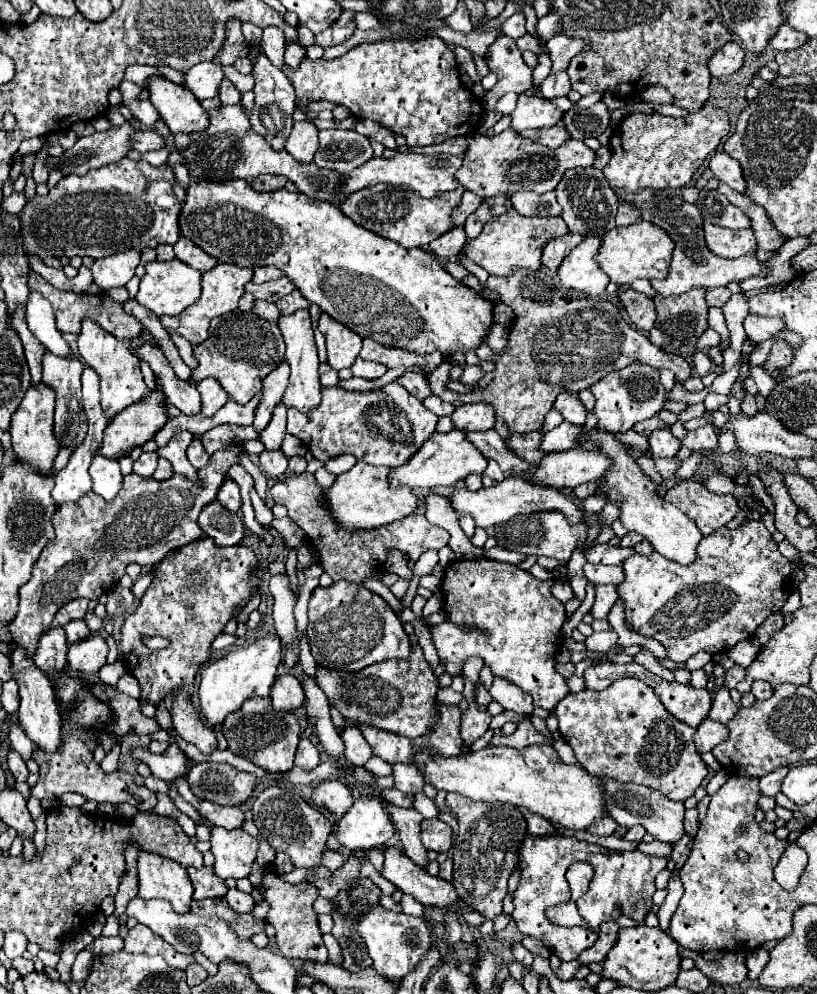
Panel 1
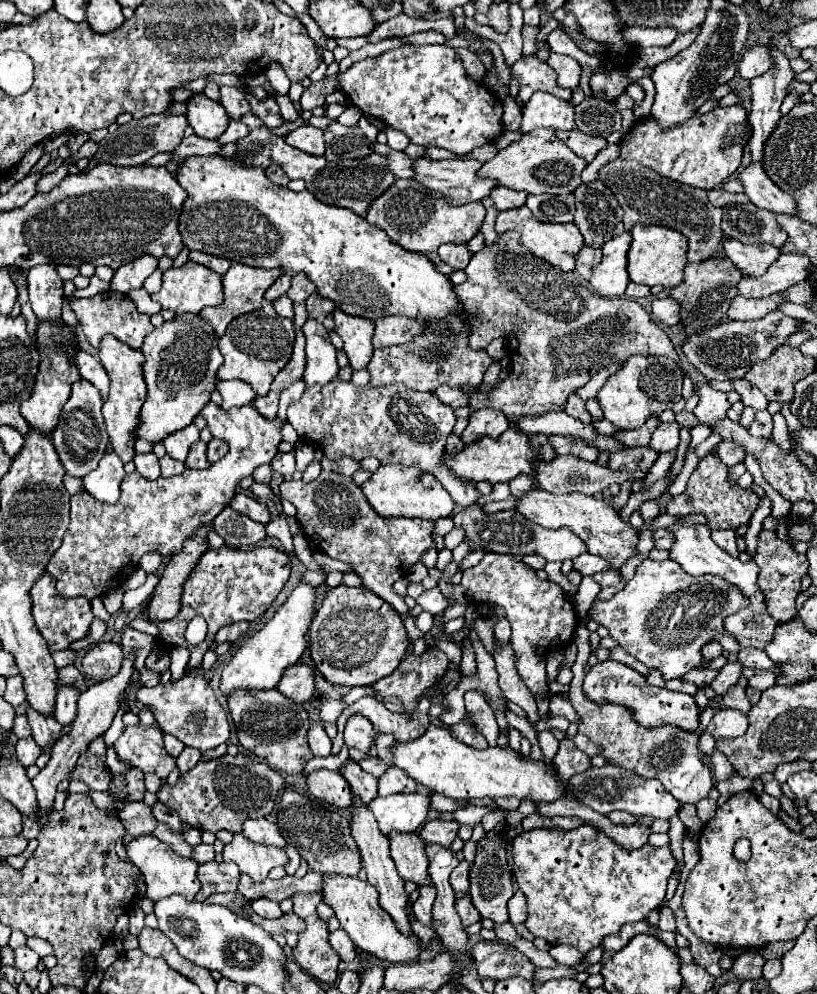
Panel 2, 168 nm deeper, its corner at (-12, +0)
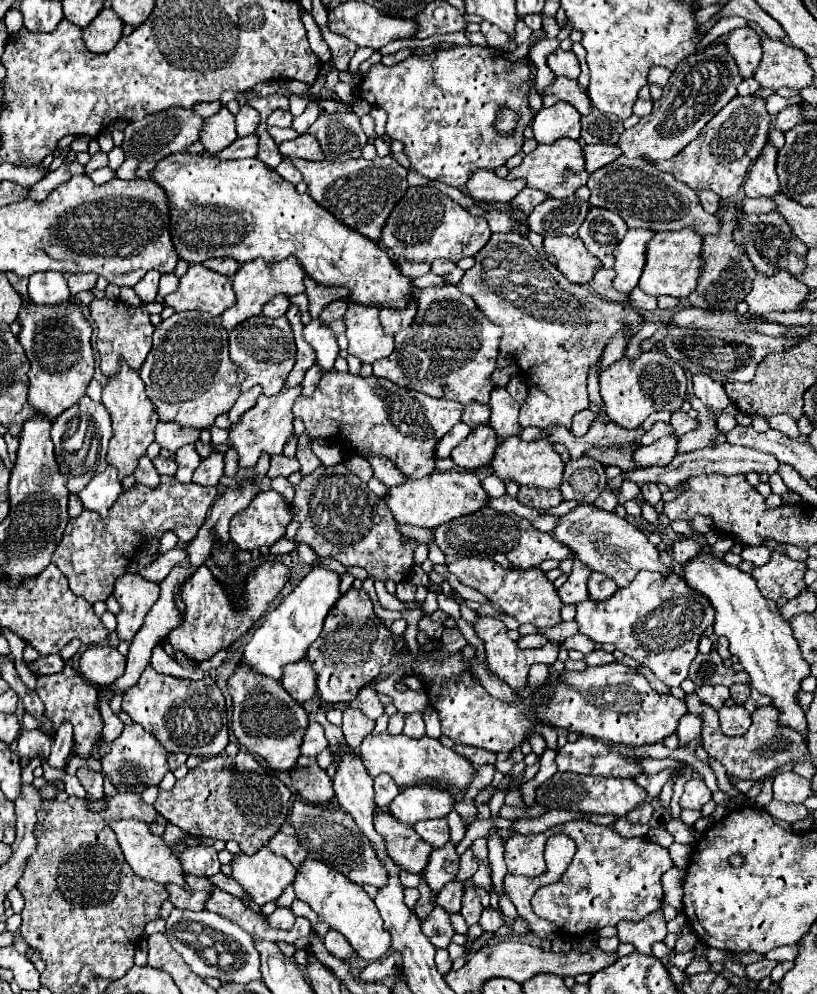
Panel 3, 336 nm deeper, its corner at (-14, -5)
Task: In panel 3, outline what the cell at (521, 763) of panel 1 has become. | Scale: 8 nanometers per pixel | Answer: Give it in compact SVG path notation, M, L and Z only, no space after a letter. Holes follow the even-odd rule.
M384 730L382 734L368 734L360 744L360 758L372 778L376 778L378 774L390 774L400 788L436 780L466 790L476 774L474 766L466 758L456 754L452 748L442 746L440 740L430 736L414 740L406 734L390 734L388 730Z

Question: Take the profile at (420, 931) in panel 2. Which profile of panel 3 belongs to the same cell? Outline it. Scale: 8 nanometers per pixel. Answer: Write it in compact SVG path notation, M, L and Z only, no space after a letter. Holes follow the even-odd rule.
M445 949L437 950L435 955L435 963L442 976L444 976L452 968L452 962L449 960L449 953Z

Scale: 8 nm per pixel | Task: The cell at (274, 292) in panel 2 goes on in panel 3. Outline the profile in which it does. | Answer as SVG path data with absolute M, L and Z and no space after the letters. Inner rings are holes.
M276 296L274 300L270 300L270 302L266 302L264 306L262 306L262 316L268 316L268 318L280 318L280 316L284 316L284 312L288 310L288 298L286 296Z

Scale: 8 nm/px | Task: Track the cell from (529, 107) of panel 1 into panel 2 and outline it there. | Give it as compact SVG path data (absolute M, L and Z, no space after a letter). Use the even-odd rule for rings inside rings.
M536 91L522 107L520 131L532 131L534 127L546 129L574 129L574 107L550 93Z

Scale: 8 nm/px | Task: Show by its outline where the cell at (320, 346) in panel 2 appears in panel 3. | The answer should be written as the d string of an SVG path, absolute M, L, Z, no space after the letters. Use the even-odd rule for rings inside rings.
M314 318L314 320L310 320L310 324L304 326L304 340L316 350L318 366L322 366L324 370L332 370L334 360L340 352L334 332L330 332L330 328L326 328L326 324L322 324L322 320Z

